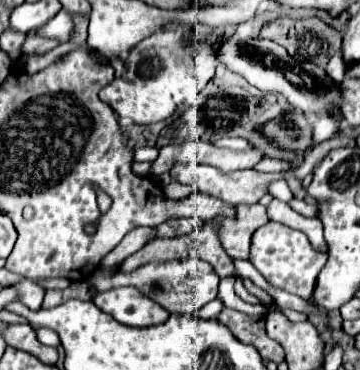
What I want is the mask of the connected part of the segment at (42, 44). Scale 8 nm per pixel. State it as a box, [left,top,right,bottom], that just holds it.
[24,32,56,54]

